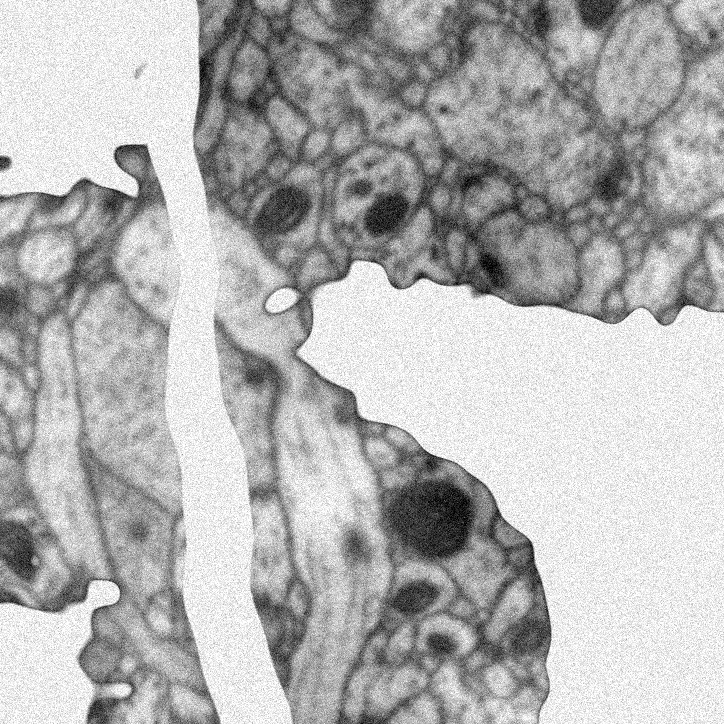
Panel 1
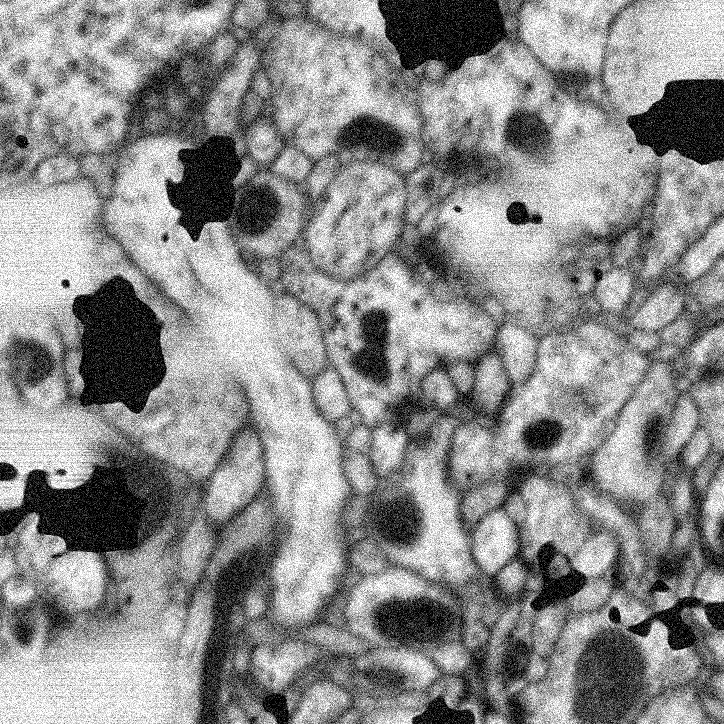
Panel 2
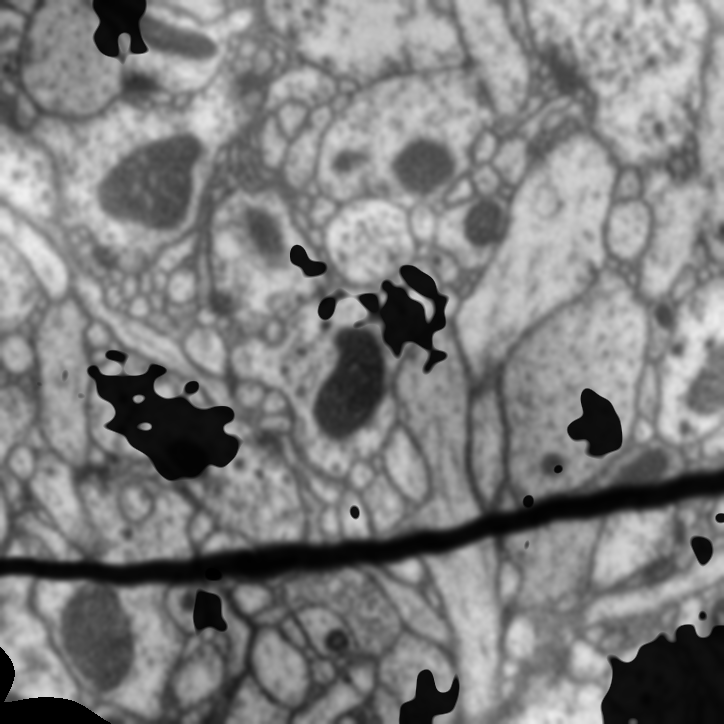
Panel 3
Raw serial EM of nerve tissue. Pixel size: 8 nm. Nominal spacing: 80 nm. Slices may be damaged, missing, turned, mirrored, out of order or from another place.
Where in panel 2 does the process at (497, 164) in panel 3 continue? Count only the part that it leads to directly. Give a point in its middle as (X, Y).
(223, 103)

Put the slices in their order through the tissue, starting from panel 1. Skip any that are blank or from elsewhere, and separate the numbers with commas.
1, 2, 3

